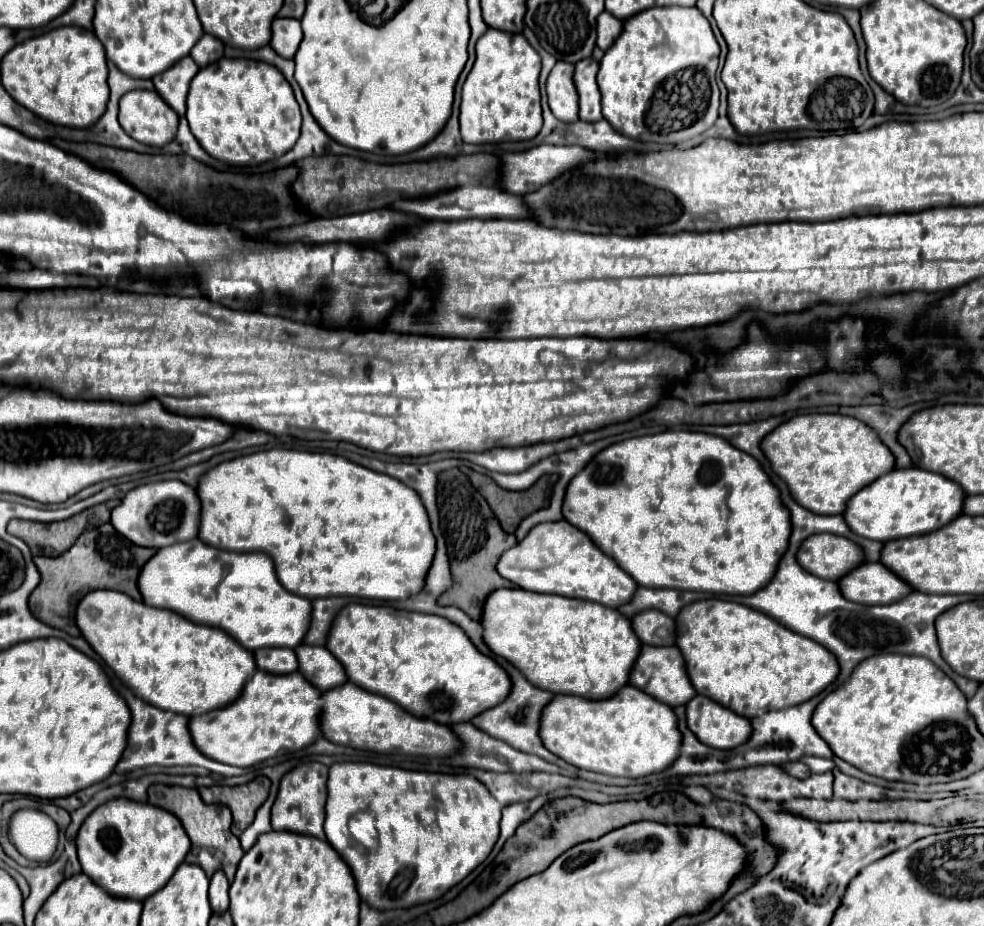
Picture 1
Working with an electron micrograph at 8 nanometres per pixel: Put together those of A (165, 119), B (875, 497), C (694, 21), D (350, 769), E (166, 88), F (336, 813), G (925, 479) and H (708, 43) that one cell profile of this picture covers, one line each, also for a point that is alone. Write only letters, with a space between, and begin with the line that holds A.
A
B G
C H
D F
E

